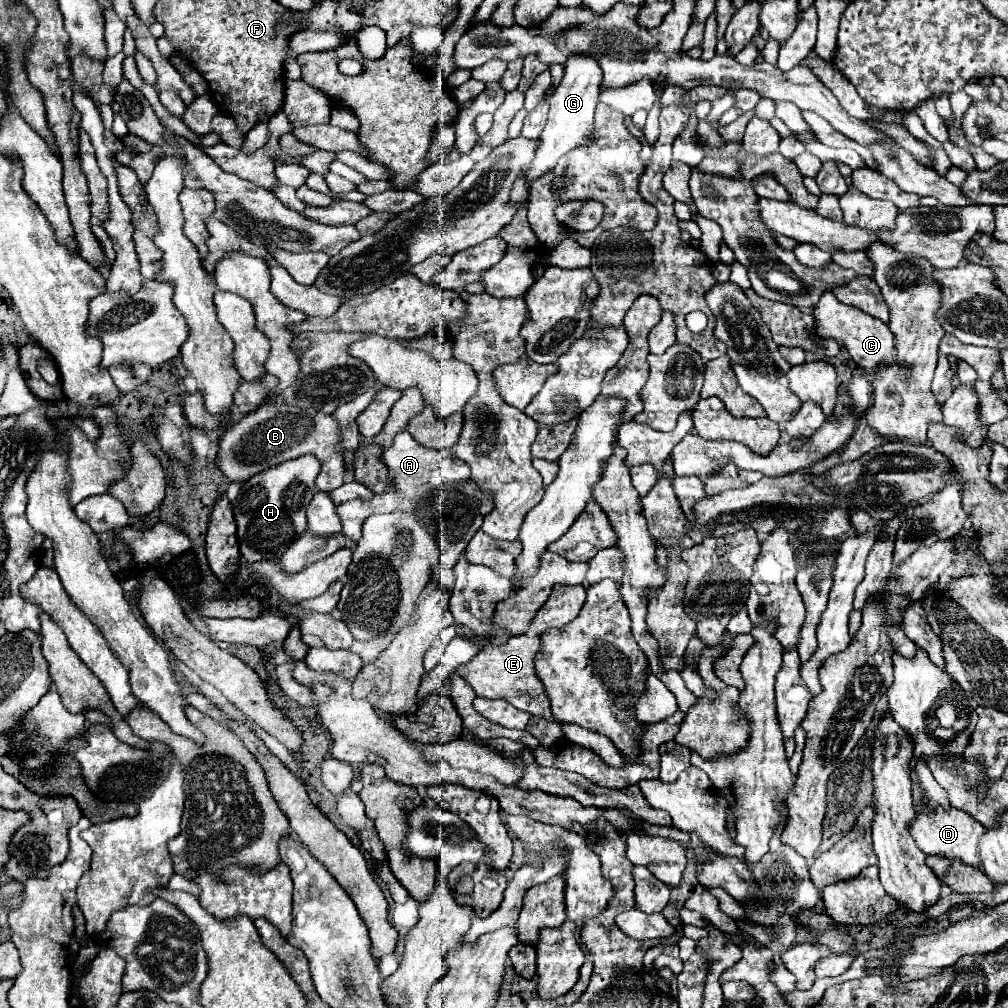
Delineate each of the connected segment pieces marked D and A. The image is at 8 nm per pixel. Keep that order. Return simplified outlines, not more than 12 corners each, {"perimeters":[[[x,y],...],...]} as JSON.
{"perimeters":[[[926,764],[918,780],[934,816],[910,824],[926,854],[980,870],[986,828],[950,804]],[[398,432],[380,460],[392,488],[338,506],[342,532],[362,538],[368,516],[414,510],[422,486],[466,482],[450,450]]]}

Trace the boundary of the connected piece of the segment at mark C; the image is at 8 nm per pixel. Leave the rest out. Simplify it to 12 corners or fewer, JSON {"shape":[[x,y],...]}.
{"shape":[[840,304],[814,306],[820,338],[844,342],[866,372],[898,366],[896,338],[882,320]]}

